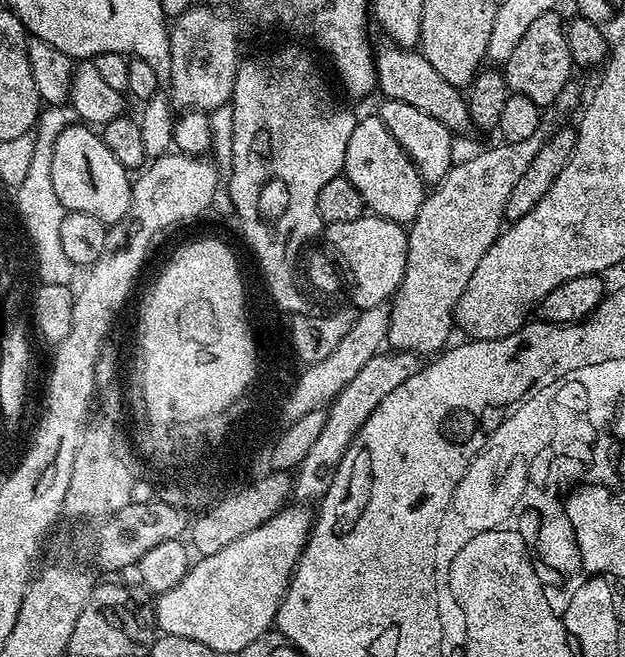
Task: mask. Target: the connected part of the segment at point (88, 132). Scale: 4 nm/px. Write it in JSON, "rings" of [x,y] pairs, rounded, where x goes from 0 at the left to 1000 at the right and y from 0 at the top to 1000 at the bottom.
{"rings":[[[123,186],[114,189],[106,198],[99,198],[99,204],[93,204],[93,216],[86,216],[86,234],[80,247],[80,271],[86,271],[86,295],[93,295],[93,307],[99,307],[99,314],[110,323],[130,323],[131,326],[150,326],[150,332],[157,332],[168,344],[190,341],[205,326],[205,315],[211,312],[211,274],[208,272],[206,257],[195,253],[195,247],[189,247],[189,240],[182,240],[182,234],[176,234],[176,222],[170,222],[165,205],[155,204],[146,193],[136,192],[133,187]]]}

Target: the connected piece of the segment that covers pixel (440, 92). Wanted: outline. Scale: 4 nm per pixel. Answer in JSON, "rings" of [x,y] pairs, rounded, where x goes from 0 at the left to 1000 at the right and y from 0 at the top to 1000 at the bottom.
{"rings":[[[616,65],[616,73],[603,72],[598,84],[602,88],[602,125],[610,148],[650,155],[688,174],[688,180],[701,180],[726,204],[736,204],[757,193],[754,174],[749,170],[747,151],[739,145],[738,135],[728,134],[688,94],[682,94],[678,81],[670,76],[643,73],[637,67]]]}

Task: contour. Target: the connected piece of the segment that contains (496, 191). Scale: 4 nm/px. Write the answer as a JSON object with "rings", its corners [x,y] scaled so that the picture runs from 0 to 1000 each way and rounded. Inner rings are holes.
{"rings":[[[866,181],[861,198],[842,216],[816,219],[800,216],[795,225],[781,225],[750,244],[725,248],[723,257],[707,271],[704,280],[696,282],[680,297],[669,326],[661,332],[653,356],[653,385],[650,387],[650,411],[640,431],[640,441],[634,446],[624,466],[621,489],[619,522],[635,536],[664,536],[698,539],[718,522],[717,510],[726,505],[726,482],[733,454],[739,454],[739,441],[746,441],[746,429],[765,411],[765,399],[771,399],[771,387],[784,381],[784,374],[800,359],[803,339],[808,333],[806,315],[822,289],[829,283],[829,271],[842,265],[848,247],[861,240],[861,228],[867,228],[870,218],[882,210],[893,193],[891,184]]]}

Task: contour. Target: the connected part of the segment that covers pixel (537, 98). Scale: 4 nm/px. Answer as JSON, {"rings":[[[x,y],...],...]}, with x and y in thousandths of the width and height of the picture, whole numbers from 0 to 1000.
{"rings":[[[885,15],[856,30],[848,46],[835,52],[835,64],[822,70],[822,82],[816,82],[816,88],[803,97],[803,111],[814,135],[866,161],[888,160],[893,143],[899,143],[899,137],[917,120],[915,84],[909,75],[909,59],[902,56],[906,37],[901,29],[896,32],[893,20]]]}

